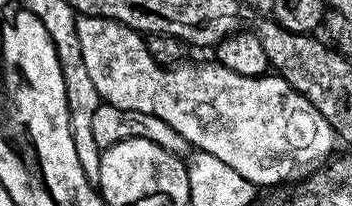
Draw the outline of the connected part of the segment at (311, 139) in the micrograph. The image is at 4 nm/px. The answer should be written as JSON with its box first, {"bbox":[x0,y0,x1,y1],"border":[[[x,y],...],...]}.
{"bbox":[76,16,336,187],"border":[[[79,16],[76,35],[80,35],[84,67],[88,67],[88,76],[105,104],[124,107],[128,111],[144,111],[144,115],[164,119],[168,127],[184,135],[187,146],[200,153],[216,155],[220,163],[228,163],[232,171],[244,175],[244,179],[255,187],[282,185],[293,177],[302,177],[309,169],[316,168],[334,149],[336,134],[328,119],[324,119],[324,115],[320,115],[320,111],[316,111],[304,95],[297,93],[280,76],[245,77],[217,63],[179,63],[173,67],[161,65],[152,59],[143,34],[112,19]]]}

